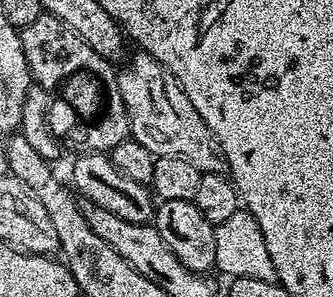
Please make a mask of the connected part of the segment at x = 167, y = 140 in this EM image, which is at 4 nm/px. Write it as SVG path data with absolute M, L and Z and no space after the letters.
M136 51L136 54L127 58L126 64L117 72L118 91L122 91L122 103L128 112L128 131L131 140L142 143L146 151L150 151L152 156L158 157L181 157L186 159L186 163L198 167L201 173L228 173L228 160L220 150L220 144L216 142L216 136L206 127L202 115L194 111L194 103L186 95L186 91L178 83L178 79L158 59L154 59L149 53Z

